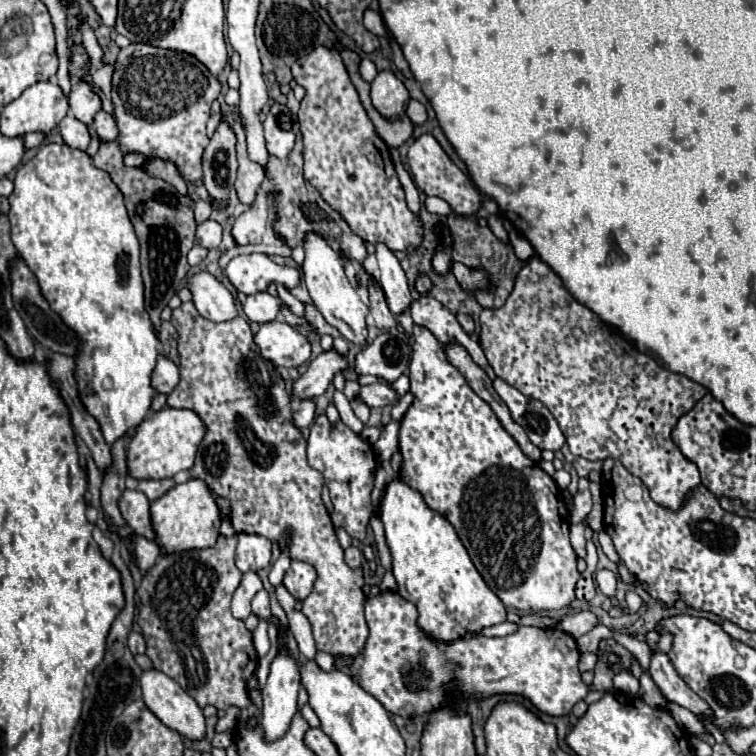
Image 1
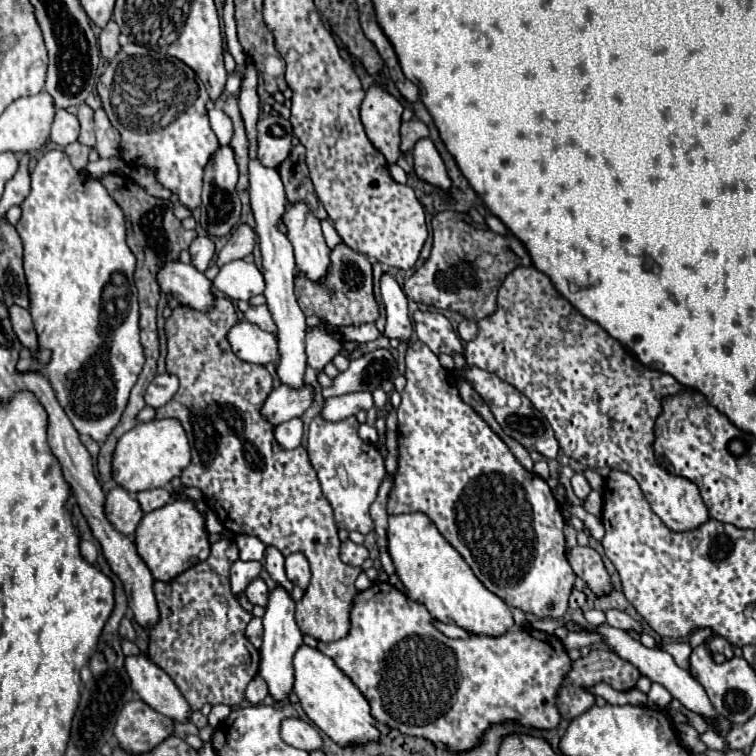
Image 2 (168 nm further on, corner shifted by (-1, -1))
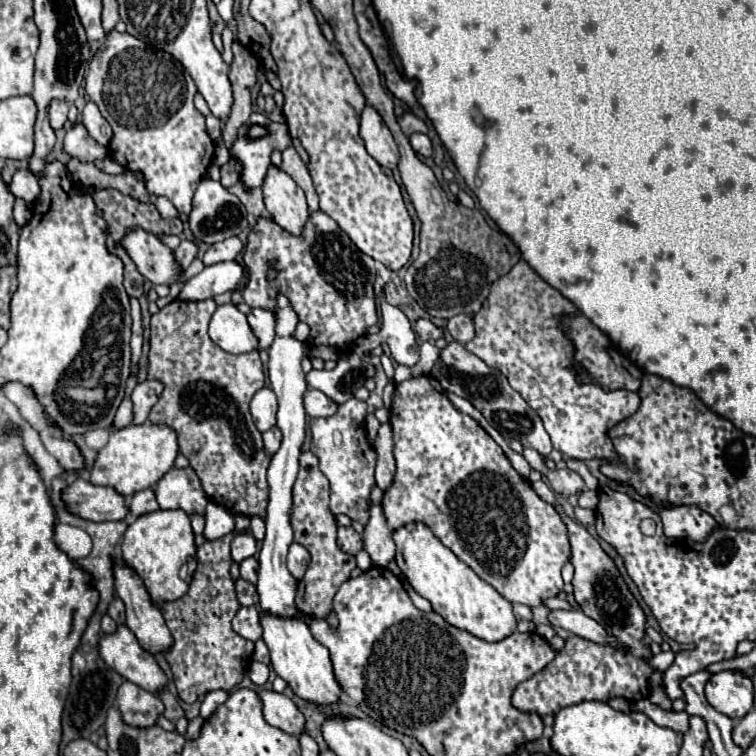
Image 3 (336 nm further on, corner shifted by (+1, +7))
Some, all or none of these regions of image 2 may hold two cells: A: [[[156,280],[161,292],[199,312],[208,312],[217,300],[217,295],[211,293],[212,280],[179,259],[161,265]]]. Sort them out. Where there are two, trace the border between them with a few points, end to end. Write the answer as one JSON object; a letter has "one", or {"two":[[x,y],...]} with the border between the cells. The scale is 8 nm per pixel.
{"A":"one"}

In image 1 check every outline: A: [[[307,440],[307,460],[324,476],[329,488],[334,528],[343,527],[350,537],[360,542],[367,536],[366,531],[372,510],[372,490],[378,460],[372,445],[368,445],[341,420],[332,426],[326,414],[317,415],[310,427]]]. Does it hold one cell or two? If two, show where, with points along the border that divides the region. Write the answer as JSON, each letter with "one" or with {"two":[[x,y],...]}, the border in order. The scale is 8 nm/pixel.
{"A":"one"}

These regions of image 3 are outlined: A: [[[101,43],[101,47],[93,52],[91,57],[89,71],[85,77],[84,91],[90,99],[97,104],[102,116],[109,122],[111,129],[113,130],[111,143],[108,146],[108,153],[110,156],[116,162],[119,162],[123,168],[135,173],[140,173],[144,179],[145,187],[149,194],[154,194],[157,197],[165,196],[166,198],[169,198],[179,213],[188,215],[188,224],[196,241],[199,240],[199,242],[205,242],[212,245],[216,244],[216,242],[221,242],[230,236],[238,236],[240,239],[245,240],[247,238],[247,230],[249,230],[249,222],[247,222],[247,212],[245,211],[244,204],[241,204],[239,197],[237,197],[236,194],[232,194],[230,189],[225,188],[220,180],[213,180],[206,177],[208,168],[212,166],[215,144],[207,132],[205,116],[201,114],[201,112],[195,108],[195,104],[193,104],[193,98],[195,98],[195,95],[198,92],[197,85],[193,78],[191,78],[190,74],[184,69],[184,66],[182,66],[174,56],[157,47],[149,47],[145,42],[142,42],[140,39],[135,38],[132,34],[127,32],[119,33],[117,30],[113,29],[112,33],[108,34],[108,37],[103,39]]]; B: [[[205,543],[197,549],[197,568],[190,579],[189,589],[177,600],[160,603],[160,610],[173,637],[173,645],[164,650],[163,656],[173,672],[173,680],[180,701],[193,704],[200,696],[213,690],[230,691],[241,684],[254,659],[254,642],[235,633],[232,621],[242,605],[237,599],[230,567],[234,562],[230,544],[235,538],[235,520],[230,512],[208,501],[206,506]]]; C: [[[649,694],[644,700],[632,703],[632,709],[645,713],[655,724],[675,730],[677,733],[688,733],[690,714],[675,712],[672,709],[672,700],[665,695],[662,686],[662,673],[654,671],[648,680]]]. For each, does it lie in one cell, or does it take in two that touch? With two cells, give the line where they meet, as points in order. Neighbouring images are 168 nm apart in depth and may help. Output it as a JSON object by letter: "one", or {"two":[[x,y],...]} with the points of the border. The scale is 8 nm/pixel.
{"A":{"two":[[205,177],[195,188],[191,209],[188,214]]},"B":{"two":[[233,533],[226,533],[215,539],[206,540]]},"C":{"two":[[646,698],[665,709],[672,709]]}}

